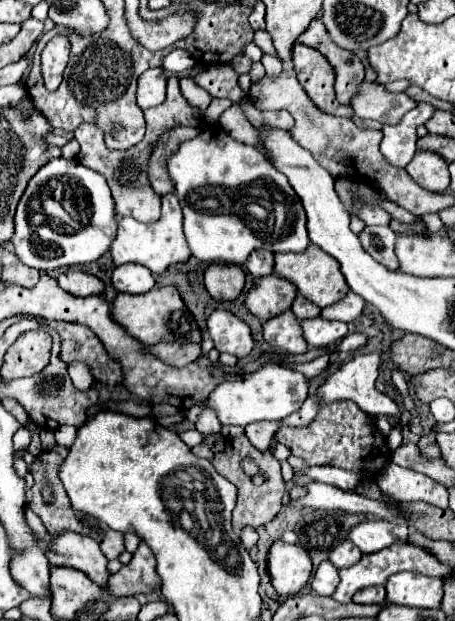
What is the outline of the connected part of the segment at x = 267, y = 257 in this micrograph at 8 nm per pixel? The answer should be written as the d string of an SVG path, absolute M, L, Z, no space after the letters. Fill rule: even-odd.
M256 250L250 254L248 262L246 262L246 270L254 276L254 278L262 278L274 272L274 254L268 250Z

